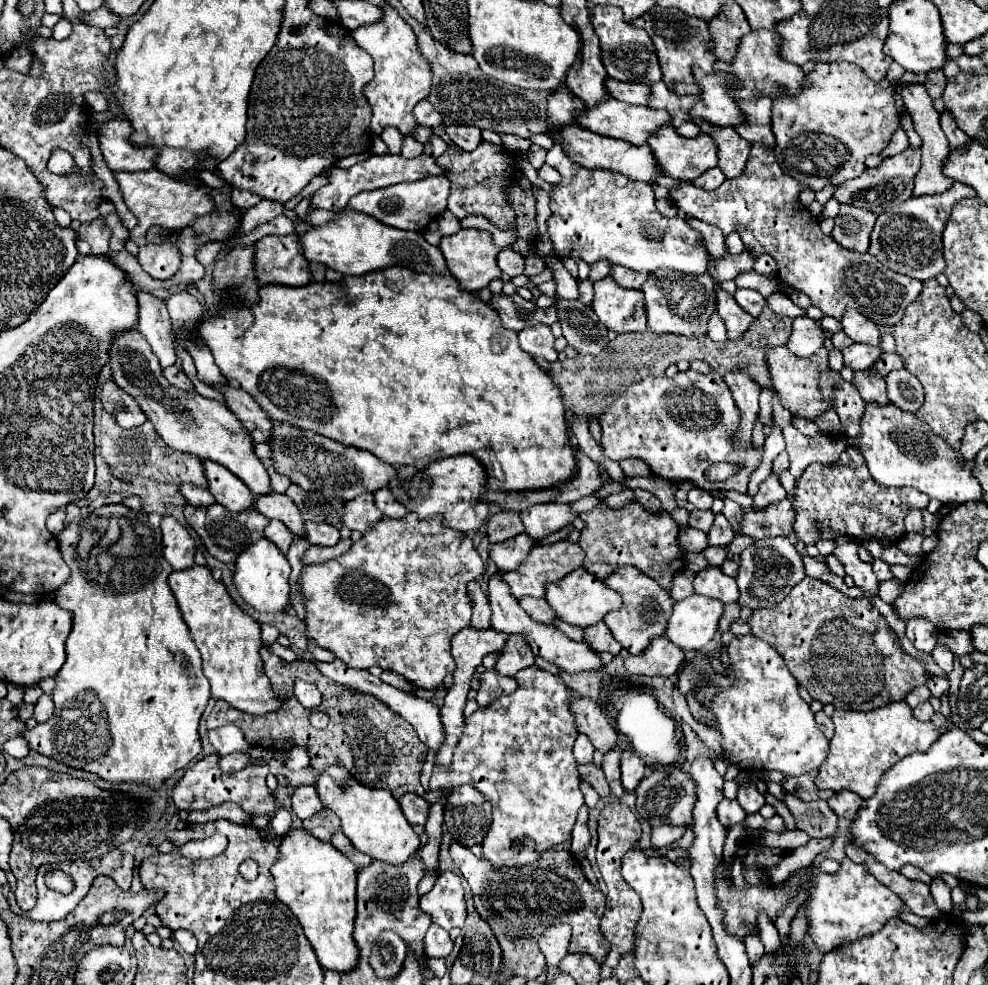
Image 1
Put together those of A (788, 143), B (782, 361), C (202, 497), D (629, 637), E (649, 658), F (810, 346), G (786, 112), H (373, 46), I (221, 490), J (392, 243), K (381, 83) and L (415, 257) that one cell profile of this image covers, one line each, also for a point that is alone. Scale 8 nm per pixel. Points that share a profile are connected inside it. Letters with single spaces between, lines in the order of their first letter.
A G
B
C
D
E
F
H K
I
J L

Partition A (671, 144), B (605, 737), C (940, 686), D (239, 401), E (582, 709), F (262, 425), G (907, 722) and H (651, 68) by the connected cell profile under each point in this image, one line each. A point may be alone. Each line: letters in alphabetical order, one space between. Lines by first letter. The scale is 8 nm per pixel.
A
B E
C
D F
G
H

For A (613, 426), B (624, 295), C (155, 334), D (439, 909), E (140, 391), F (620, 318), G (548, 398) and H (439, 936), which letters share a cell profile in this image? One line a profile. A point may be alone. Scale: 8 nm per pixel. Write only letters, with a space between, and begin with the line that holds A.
A
B F
C
D
E
G
H

